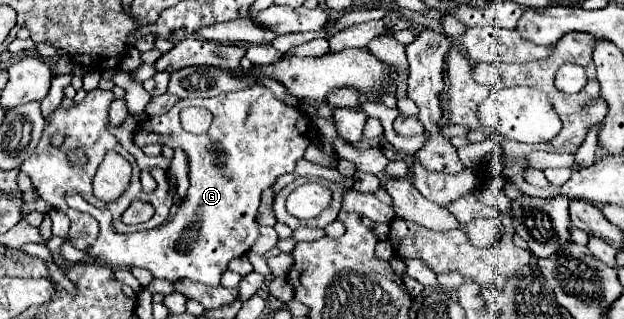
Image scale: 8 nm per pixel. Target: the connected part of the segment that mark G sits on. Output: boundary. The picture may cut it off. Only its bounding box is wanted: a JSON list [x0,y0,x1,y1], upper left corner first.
[68,87,318,287]

